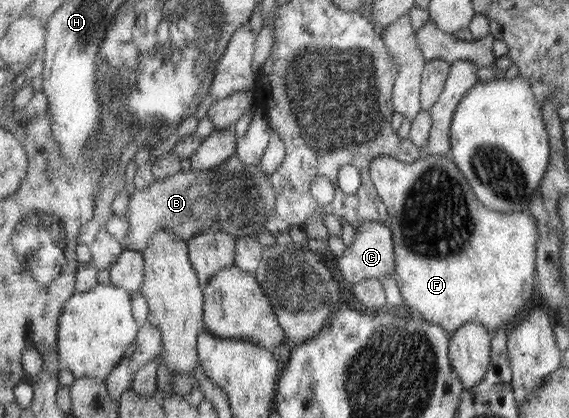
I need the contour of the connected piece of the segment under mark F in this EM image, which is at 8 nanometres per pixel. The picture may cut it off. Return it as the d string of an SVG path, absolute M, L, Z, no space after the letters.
M425 155L415 163L402 163L392 157L380 157L371 164L370 177L375 183L375 187L387 205L391 216L391 228L395 235L395 252L397 261L396 283L403 297L403 305L406 309L416 309L428 322L434 322L454 333L460 327L467 323L484 324L489 330L498 330L500 327L510 326L514 321L520 321L518 315L528 311L528 305L532 301L534 289L537 286L537 261L536 261L536 243L539 242L540 232L539 223L536 217L533 217L529 211L516 213L502 213L500 211L490 211L482 201L476 199L468 179L464 173L458 169L450 157L442 155Z

